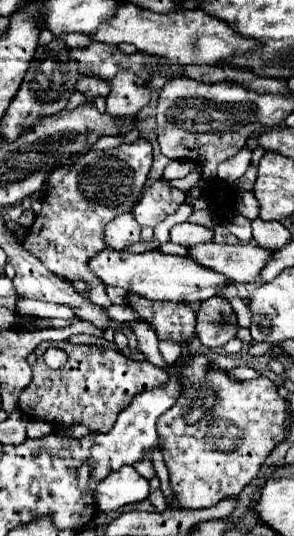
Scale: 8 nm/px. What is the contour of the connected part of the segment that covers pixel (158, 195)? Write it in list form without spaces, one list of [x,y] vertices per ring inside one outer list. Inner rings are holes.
[[[157,180],[141,194],[141,200],[133,208],[133,216],[141,226],[155,228],[169,214],[177,212],[183,202],[185,194],[181,190],[171,188],[165,180]]]

